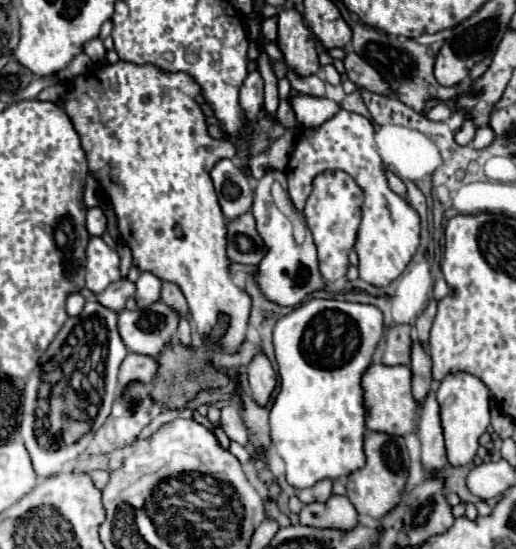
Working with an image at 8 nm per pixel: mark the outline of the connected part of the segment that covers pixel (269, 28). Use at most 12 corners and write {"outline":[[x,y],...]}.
{"outline":[[277,18],[263,22],[263,38],[277,42]]}

